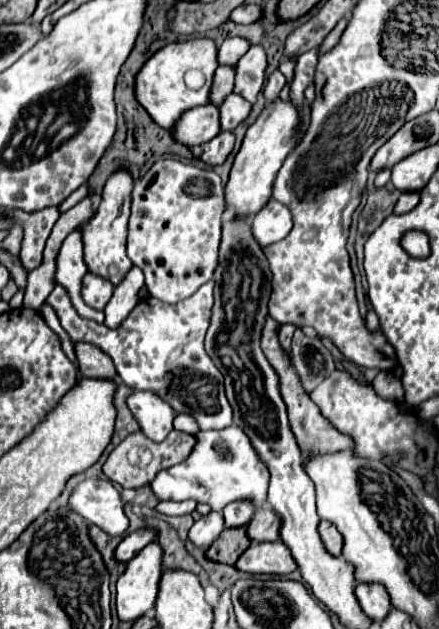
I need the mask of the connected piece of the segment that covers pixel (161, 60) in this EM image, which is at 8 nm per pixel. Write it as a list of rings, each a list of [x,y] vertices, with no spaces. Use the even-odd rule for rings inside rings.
[[[189,39],[189,41],[181,41],[181,43],[167,43],[137,73],[135,99],[159,127],[171,129],[173,123],[179,119],[179,115],[185,109],[209,103],[209,99],[207,99],[209,85],[211,85],[211,79],[213,79],[217,65],[219,65],[217,63],[217,45],[211,39]],[[189,69],[197,69],[203,75],[207,75],[205,85],[197,91],[191,91],[185,87],[183,75]]]

